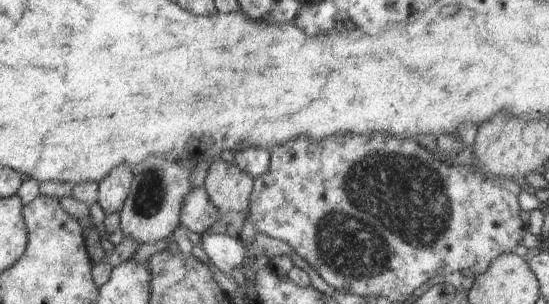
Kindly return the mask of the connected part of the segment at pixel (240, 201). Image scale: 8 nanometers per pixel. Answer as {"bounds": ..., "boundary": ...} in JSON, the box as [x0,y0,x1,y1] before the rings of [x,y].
{"bounds":[203,160,253,238],"boundary":[[[214,160],[210,164],[203,187],[206,189],[211,203],[217,208],[219,219],[209,228],[208,233],[240,238],[239,232],[246,218],[249,198],[253,191],[253,179],[251,174],[242,170],[235,162],[227,163],[224,160]]]}

